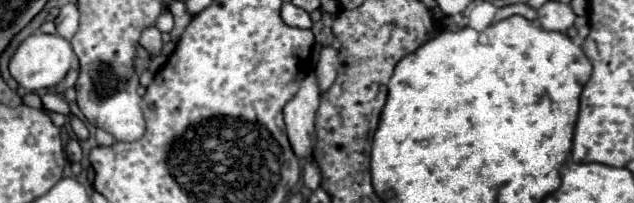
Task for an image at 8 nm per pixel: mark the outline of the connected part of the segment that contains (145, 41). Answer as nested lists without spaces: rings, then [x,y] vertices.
[[[149,26],[143,30],[141,38],[139,38],[139,44],[153,56],[151,58],[151,64],[153,66],[161,66],[165,62],[165,58],[161,56],[161,46],[163,46],[163,40],[161,40],[161,32],[155,28],[155,26]]]

